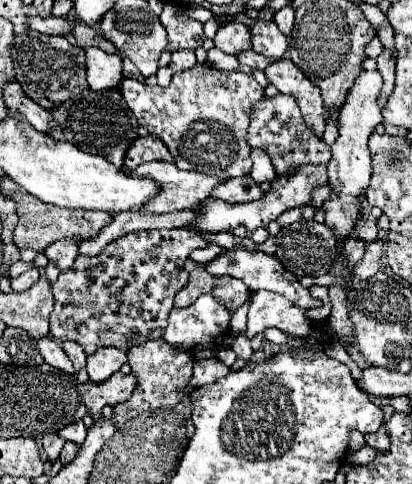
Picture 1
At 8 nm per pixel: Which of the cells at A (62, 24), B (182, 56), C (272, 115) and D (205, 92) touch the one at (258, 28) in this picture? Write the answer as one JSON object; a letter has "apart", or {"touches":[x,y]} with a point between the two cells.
{"A":"apart","B":"apart","C":"apart","D":"apart"}

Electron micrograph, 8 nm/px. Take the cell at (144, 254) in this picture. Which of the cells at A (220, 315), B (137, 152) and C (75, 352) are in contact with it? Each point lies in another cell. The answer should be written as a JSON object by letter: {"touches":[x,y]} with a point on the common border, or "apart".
{"A":{"touches":[167,322]},"B":"apart","C":{"touches":[77,343]}}

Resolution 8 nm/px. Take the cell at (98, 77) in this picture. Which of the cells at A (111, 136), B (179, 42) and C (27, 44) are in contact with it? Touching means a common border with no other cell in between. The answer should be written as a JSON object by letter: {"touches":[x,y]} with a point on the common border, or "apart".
{"A":{"touches":[103,90]},"B":"apart","C":{"touches":[85,68]}}

